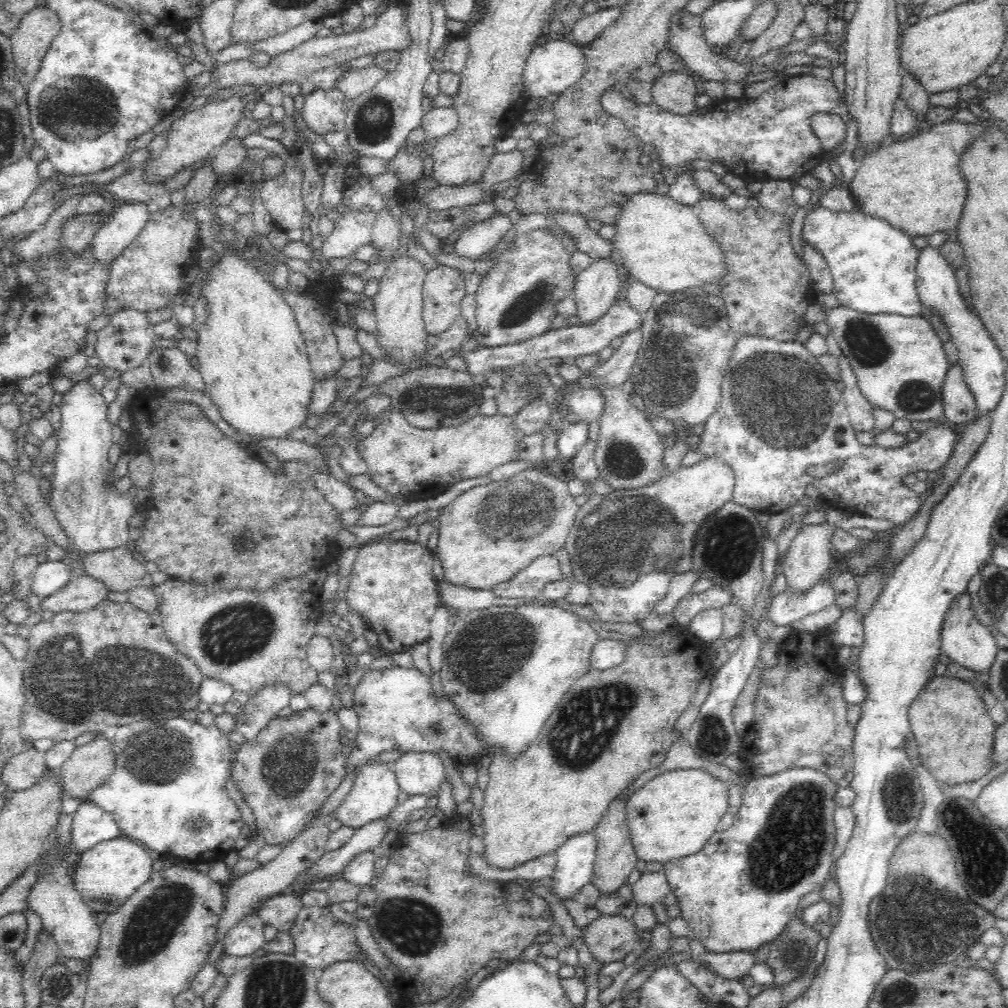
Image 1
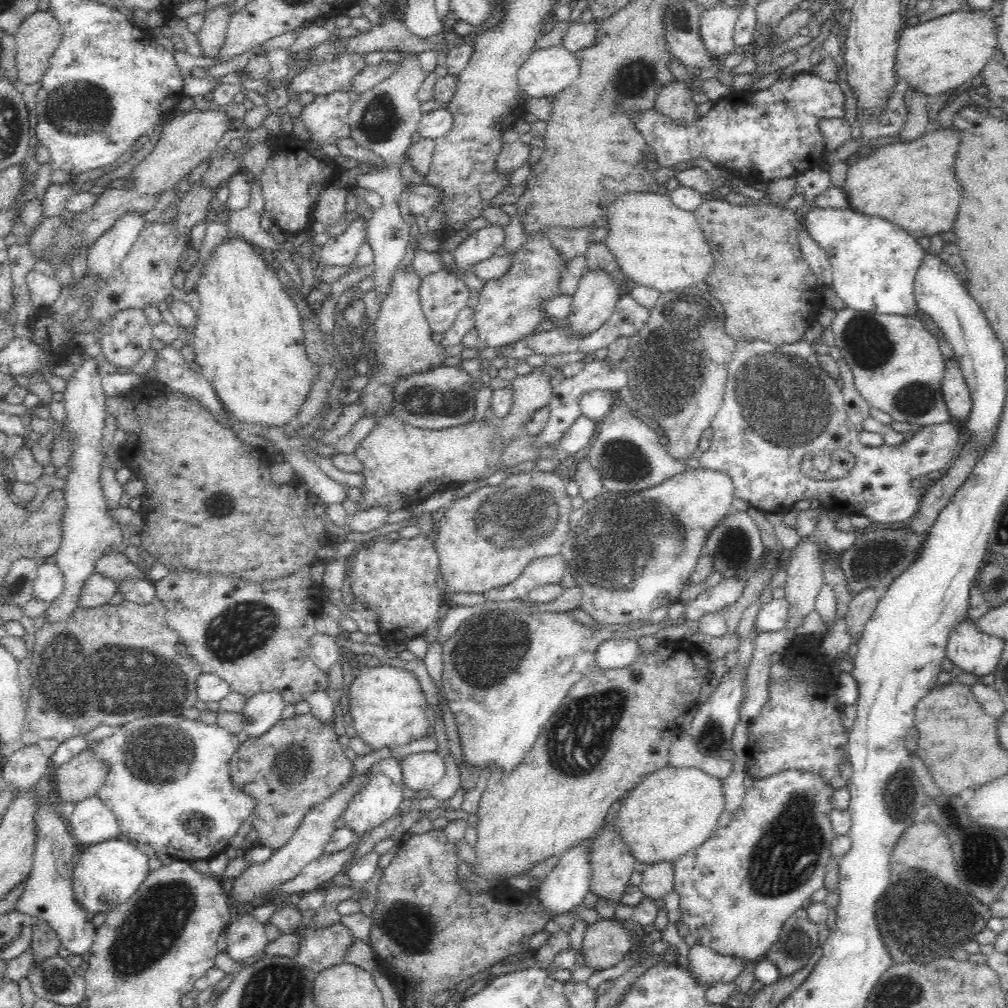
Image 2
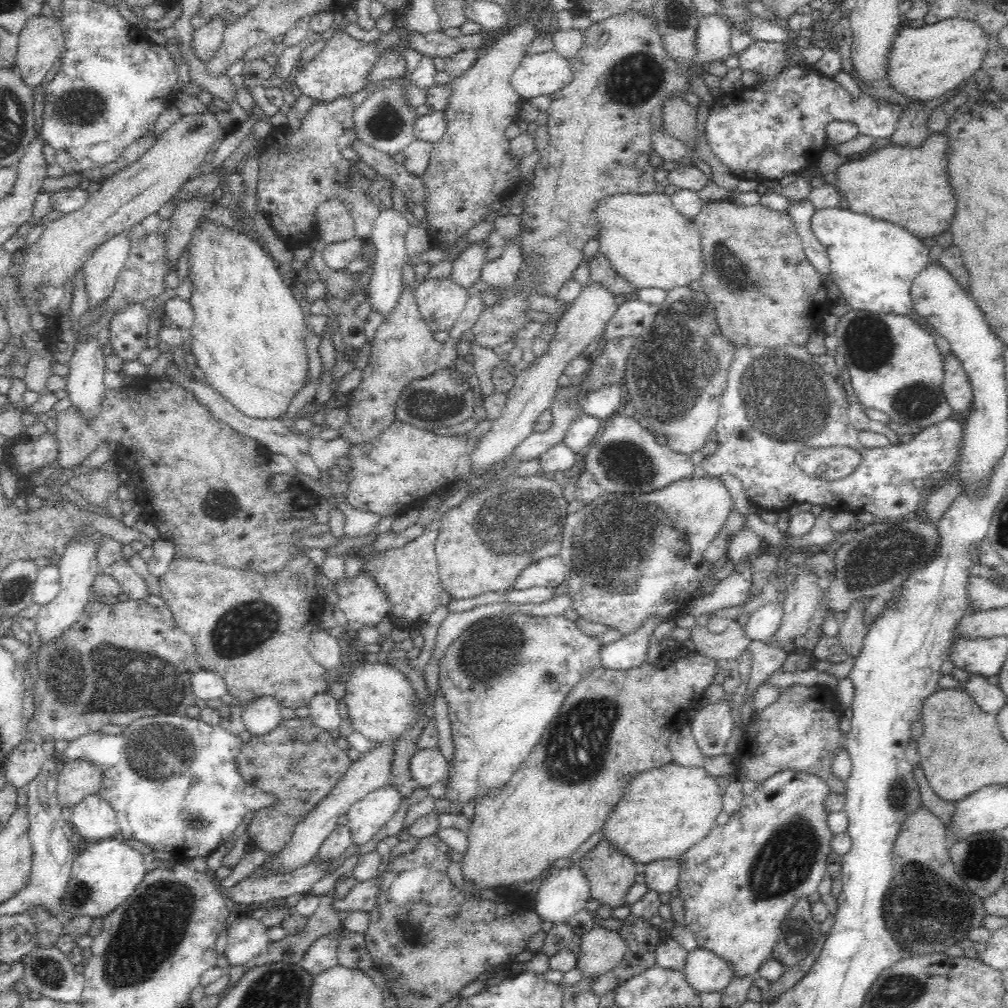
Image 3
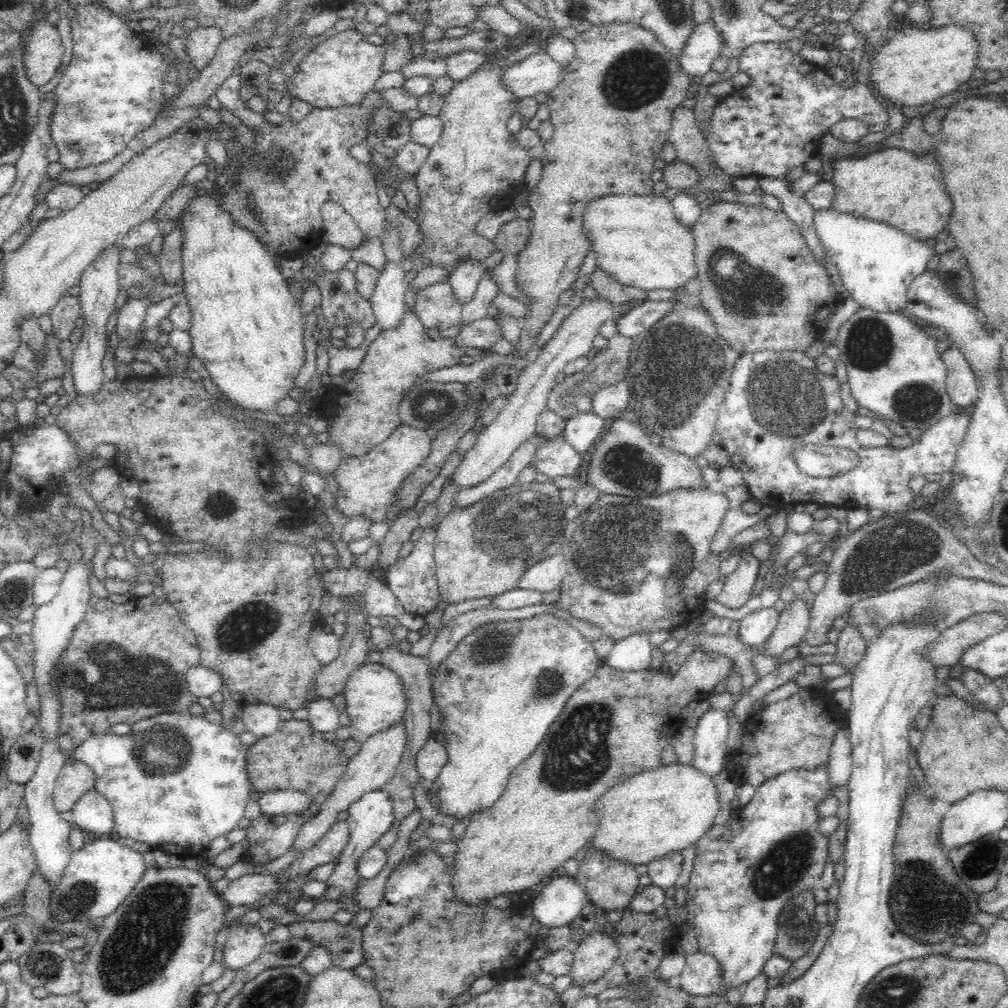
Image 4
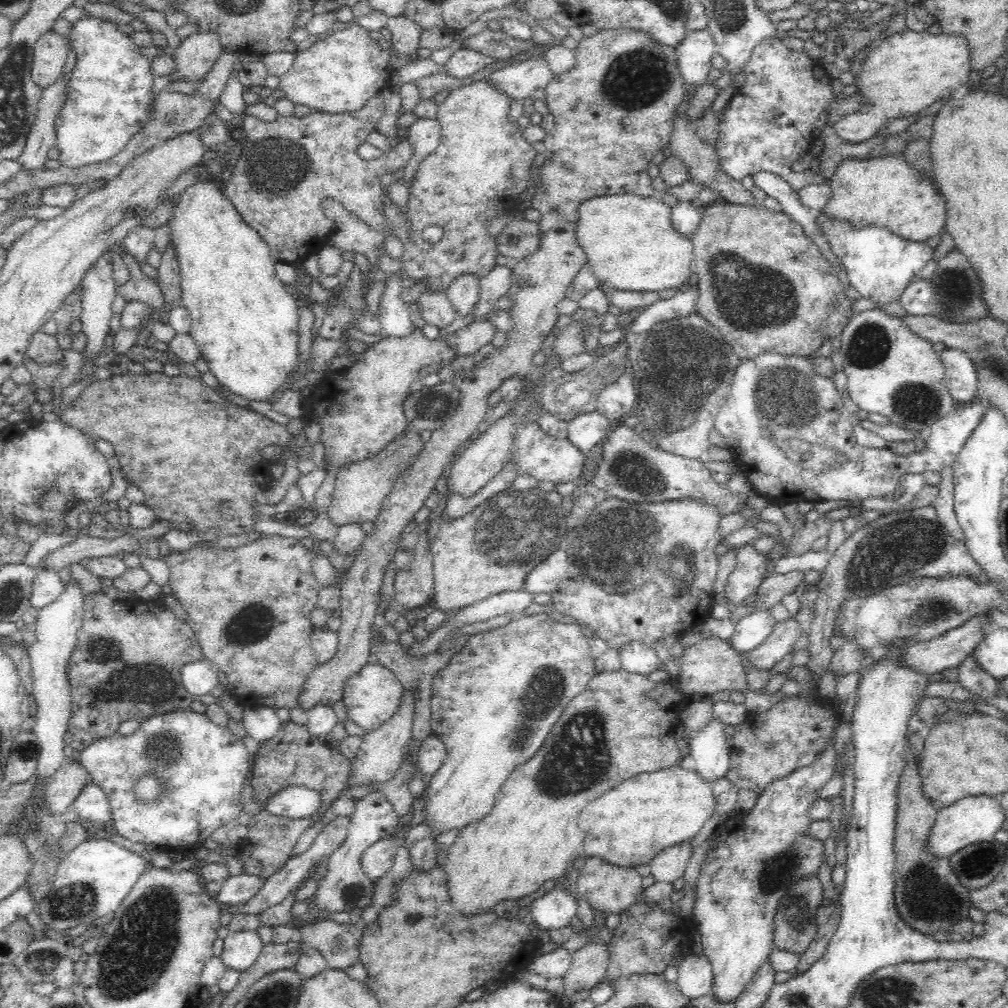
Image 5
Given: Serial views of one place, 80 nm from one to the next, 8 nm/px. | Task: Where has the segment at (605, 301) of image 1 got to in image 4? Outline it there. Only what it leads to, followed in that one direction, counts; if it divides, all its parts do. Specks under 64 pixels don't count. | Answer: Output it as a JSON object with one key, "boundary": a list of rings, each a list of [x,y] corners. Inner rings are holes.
{"boundary":[[[582,297],[581,304],[568,315],[558,327],[553,338],[539,351],[539,356],[531,363],[527,363],[519,372],[517,386],[514,392],[507,397],[504,409],[497,418],[479,432],[479,437],[471,448],[465,452],[464,458],[459,462],[453,473],[453,482],[459,488],[470,488],[500,468],[510,454],[520,444],[534,435],[540,414],[548,409],[550,391],[556,386],[556,376],[562,373],[564,367],[573,360],[582,358],[592,350],[592,342],[599,336],[600,327],[608,320],[614,318],[614,304],[600,297],[592,301]]]}

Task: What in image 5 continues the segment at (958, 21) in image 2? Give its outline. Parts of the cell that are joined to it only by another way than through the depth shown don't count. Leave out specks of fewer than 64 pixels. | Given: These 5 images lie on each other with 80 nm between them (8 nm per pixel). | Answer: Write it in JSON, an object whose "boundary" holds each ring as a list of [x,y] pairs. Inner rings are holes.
{"boundary":[[[904,29],[901,32],[887,37],[871,51],[861,66],[862,72],[858,76],[858,90],[862,98],[868,99],[868,106],[859,113],[848,114],[832,127],[842,140],[852,142],[864,142],[876,135],[876,130],[884,126],[892,118],[906,118],[912,116],[927,106],[934,104],[940,98],[948,97],[952,90],[956,90],[962,84],[968,84],[975,75],[971,69],[970,45],[965,36],[961,34],[932,34],[926,31]]]}

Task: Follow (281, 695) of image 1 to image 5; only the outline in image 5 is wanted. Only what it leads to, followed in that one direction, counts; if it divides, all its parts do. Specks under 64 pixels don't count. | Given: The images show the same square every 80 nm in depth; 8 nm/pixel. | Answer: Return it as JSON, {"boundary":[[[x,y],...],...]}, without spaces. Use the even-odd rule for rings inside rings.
{"boundary":[[[267,706],[245,707],[241,722],[247,730],[247,734],[250,734],[259,742],[274,736],[280,730],[280,724],[282,724],[275,709]]]}

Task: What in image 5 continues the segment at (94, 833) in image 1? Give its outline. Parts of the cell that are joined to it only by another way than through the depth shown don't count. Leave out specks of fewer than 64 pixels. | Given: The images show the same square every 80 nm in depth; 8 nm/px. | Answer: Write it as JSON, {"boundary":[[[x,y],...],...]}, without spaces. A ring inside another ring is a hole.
{"boundary":[[[93,782],[82,790],[73,803],[72,810],[79,817],[78,822],[90,831],[110,831],[112,828],[113,819],[108,798]]]}

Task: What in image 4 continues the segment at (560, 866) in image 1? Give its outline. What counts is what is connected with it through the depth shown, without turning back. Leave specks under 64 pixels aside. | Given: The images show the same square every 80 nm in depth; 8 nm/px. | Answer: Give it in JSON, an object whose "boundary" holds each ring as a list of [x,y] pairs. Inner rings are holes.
{"boundary":[[[558,871],[539,887],[542,890],[533,898],[532,912],[544,926],[570,925],[583,908],[592,907],[586,889],[575,875]]]}

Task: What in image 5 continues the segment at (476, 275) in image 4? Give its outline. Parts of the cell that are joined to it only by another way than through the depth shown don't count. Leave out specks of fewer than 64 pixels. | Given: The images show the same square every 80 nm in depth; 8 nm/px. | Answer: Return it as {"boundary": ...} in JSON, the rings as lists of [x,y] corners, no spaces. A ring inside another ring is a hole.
{"boundary":[[[462,273],[446,289],[448,301],[456,308],[460,317],[469,316],[480,295],[479,278],[474,273]]]}

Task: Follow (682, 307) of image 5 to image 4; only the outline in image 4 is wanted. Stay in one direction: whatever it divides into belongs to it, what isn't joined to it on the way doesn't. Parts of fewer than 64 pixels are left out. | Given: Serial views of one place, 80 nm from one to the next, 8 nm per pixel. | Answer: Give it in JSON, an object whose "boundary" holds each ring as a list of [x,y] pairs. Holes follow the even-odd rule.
{"boundary":[[[670,301],[637,303],[616,320],[617,334],[630,339],[640,338],[642,332],[649,331],[649,328],[671,312],[672,308],[673,302]]]}

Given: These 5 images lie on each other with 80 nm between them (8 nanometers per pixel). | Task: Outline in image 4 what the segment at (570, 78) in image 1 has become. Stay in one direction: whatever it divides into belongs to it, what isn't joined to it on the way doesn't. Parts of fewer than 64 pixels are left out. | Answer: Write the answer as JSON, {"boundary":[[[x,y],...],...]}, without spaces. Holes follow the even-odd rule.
{"boundary":[[[548,51],[532,54],[509,66],[504,72],[504,85],[518,98],[553,91],[564,80],[564,66]]]}

